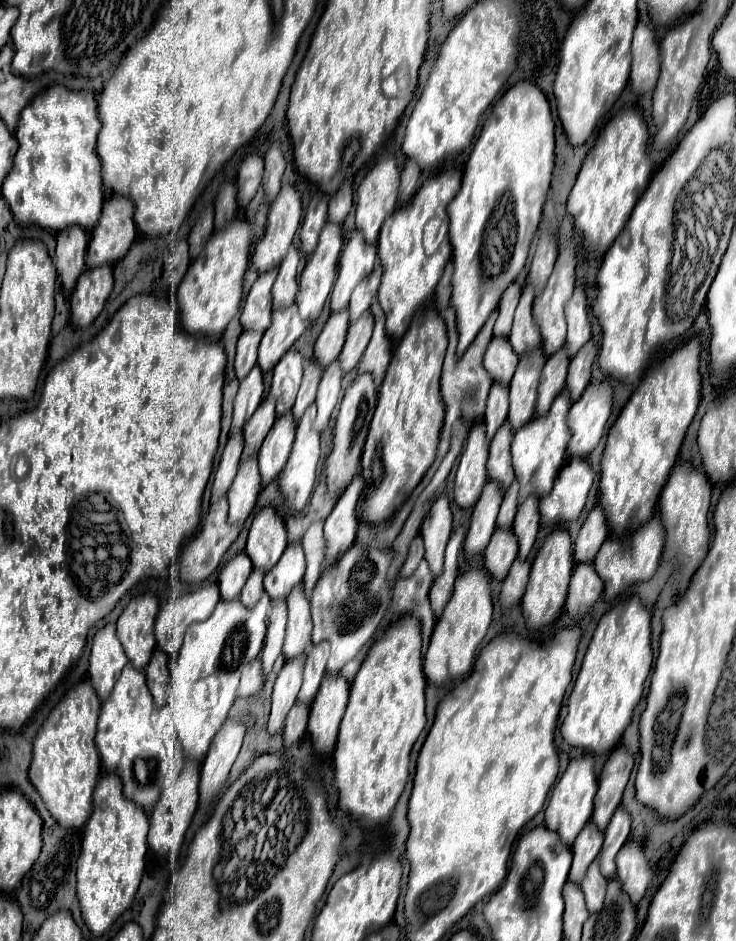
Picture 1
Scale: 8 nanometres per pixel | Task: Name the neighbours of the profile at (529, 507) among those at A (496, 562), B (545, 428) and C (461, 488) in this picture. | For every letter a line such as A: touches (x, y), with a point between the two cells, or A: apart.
A: touches (517, 541)
B: touches (529, 495)
C: apart

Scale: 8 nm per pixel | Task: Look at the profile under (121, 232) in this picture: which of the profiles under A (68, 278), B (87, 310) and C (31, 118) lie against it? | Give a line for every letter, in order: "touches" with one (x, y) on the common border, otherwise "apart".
A: touches (86, 251)
B: touches (100, 265)
C: touches (100, 213)

